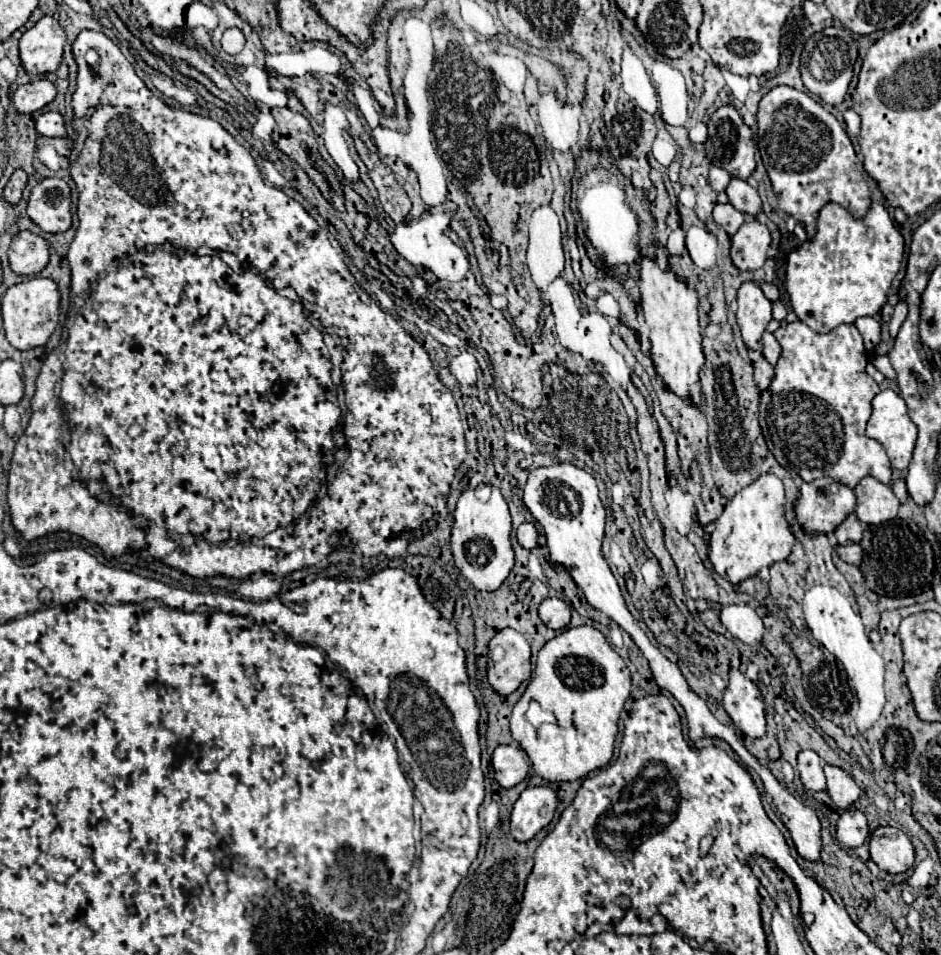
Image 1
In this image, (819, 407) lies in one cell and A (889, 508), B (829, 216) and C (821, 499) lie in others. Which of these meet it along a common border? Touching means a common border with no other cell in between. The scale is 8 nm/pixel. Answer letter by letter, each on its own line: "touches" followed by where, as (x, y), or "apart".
A: touches (874, 478)
B: touches (821, 332)
C: touches (831, 478)

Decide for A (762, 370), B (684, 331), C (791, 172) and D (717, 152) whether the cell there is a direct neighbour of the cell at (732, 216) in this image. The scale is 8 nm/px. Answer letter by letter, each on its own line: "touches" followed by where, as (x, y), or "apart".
A: apart
B: apart
C: apart
D: apart

